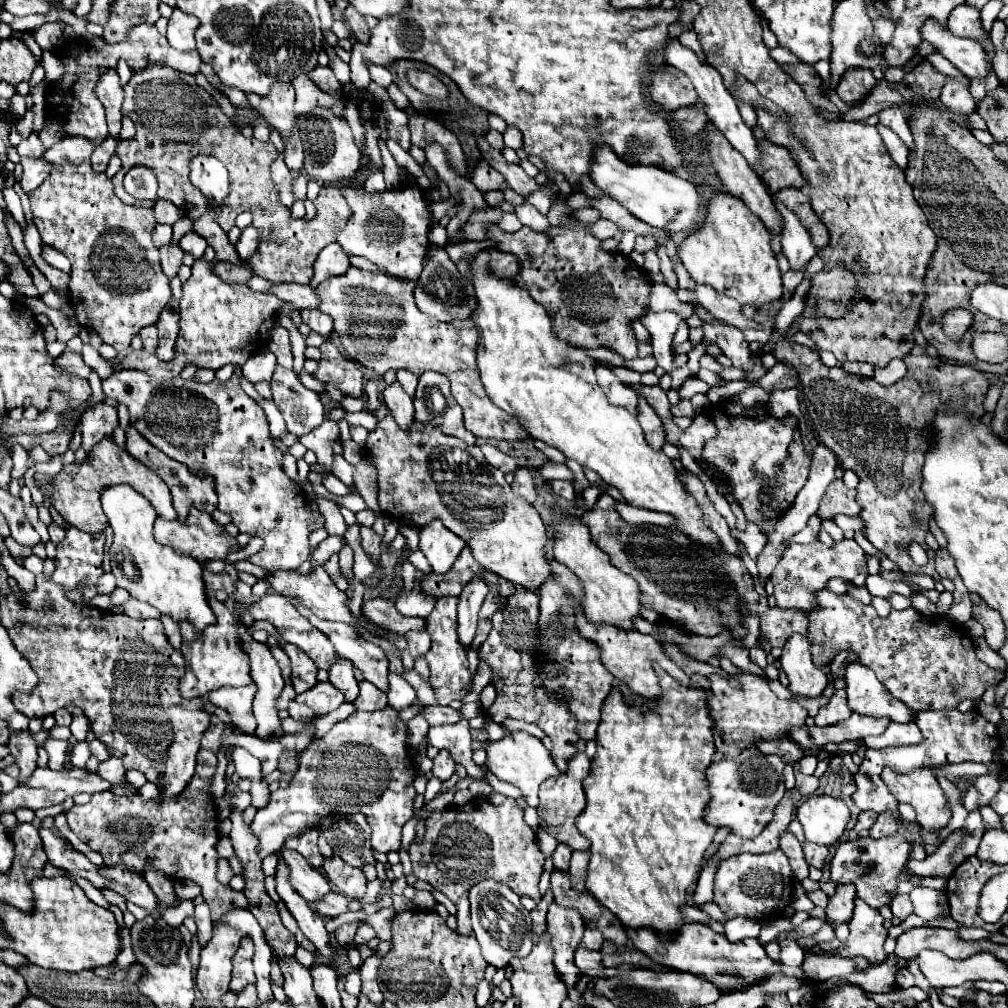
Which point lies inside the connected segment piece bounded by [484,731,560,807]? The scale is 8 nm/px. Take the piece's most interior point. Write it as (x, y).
(519, 759)

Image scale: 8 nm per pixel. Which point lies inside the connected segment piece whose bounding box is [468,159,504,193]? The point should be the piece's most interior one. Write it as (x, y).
(483, 176)

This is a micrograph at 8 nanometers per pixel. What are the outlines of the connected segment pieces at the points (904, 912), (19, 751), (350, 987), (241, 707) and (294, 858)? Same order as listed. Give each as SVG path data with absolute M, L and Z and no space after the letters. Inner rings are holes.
M898 893L898 895L892 899L890 909L892 909L894 917L898 917L900 921L904 921L908 915L914 913L914 907L912 907L910 897L908 897L908 895L902 895L902 893Z
M18 731L8 741L10 753L16 757L16 765L20 767L20 781L26 781L36 769L36 741L30 731Z
M350 972L346 975L345 990L351 995L358 996L361 993L362 980L359 972Z
M250 683L248 687L220 687L220 691L212 691L208 699L216 707L226 709L232 715L232 723L238 729L254 735L256 731L256 719L252 713L254 693L256 693L256 685Z
M282 847L280 851L282 851L284 861L290 867L290 875L292 875L290 883L292 883L292 887L306 901L318 901L326 893L330 893L328 879L318 869L314 869L312 865L308 865L308 861L300 853L296 853L292 849L286 849L286 847Z

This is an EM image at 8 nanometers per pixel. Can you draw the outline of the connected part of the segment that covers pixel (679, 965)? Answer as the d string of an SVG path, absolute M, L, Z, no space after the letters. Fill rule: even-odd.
M686 923L684 927L680 927L680 935L676 935L668 943L660 943L652 929L638 929L638 931L628 929L626 933L632 939L634 947L646 953L654 963L670 969L678 969L678 971L706 975L706 979L712 983L718 983L722 991L734 991L738 987L752 985L766 975L778 973L776 963L766 955L758 939L744 939L740 943L730 943L722 933L716 933L710 927L700 923ZM712 975L718 975L718 977L712 977ZM722 977L740 977L740 979L722 979Z

